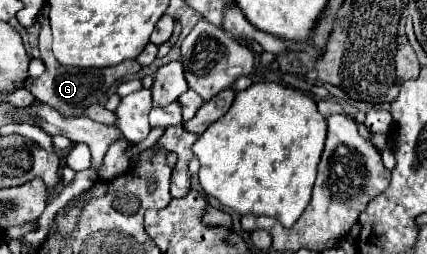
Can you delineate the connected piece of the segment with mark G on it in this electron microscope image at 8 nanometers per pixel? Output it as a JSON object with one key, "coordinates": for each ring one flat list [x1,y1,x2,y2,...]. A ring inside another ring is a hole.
{"coordinates":[[41,16,39,18,39,24,41,24,39,50,41,50,41,58,43,58,43,64,45,64,45,72,39,78,29,76,23,82,23,88,27,88,35,96,35,100,53,106,55,110,59,110,65,116,81,116,81,110,85,106,91,106,91,104,101,102,105,98,107,90,117,80,123,80,125,76,137,74,141,70,141,64,137,60,125,60,125,62,121,62,117,66,111,66,111,68,89,68,89,70,61,66,61,64,57,64,57,60,51,54,51,28,49,28,49,20,45,16]]}

